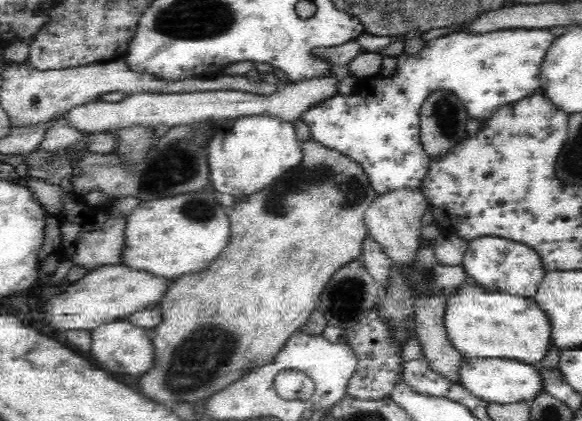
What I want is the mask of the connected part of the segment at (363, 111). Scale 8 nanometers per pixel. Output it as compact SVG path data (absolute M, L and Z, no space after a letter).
M549 29L495 30L494 32L488 32L486 34L465 34L465 32L461 31L452 32L451 34L429 40L416 55L405 54L403 52L402 54L395 56L396 74L394 74L392 78L386 78L378 73L372 78L366 77L358 79L358 88L356 88L354 93L346 96L342 94L334 96L334 98L331 98L329 102L308 110L308 113L305 113L301 117L300 121L308 124L311 130L311 136L319 144L328 147L330 150L343 152L343 154L352 157L354 161L360 163L360 165L366 169L366 173L368 173L368 180L377 193L383 193L384 191L395 189L396 187L408 186L419 188L421 178L425 173L425 164L427 163L428 156L428 154L424 151L419 133L420 108L422 106L422 102L426 100L426 96L428 96L428 94L432 94L432 92L436 92L436 90L450 90L453 94L456 94L456 97L458 97L464 104L468 118L476 119L480 122L485 121L486 118L488 118L488 116L496 110L496 108L500 108L500 106L504 106L504 104L514 104L514 102L518 102L521 98L528 97L538 92L540 86L540 83L538 83L538 76L540 76L539 68L548 47L551 46L554 40L554 34L552 34Z

